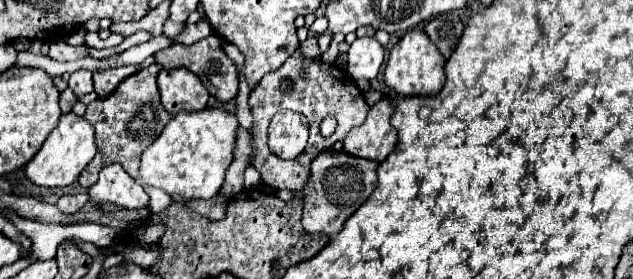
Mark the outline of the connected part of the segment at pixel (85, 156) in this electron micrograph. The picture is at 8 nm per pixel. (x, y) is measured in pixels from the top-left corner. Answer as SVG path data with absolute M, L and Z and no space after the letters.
M67 113L67 115L61 117L59 125L51 131L51 135L43 143L43 147L25 165L23 171L25 171L25 177L33 185L41 185L41 187L67 187L87 167L87 163L93 159L95 151L97 151L97 147L95 147L93 125L89 125L83 117L77 117L73 113Z

